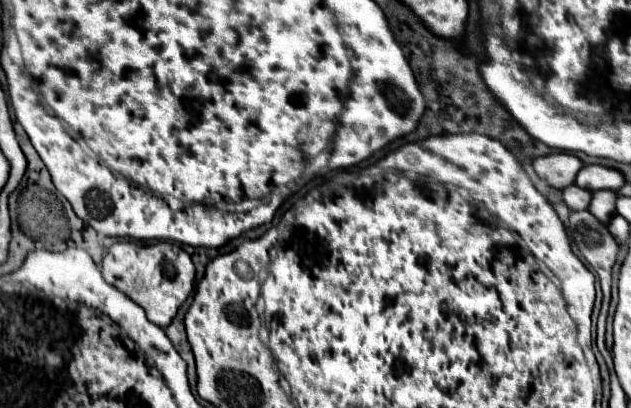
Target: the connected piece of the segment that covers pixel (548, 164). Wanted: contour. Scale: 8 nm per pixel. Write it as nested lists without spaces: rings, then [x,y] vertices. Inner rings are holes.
[[[547,154],[535,158],[533,168],[553,188],[563,190],[575,182],[575,176],[583,168],[583,162],[573,154]]]

